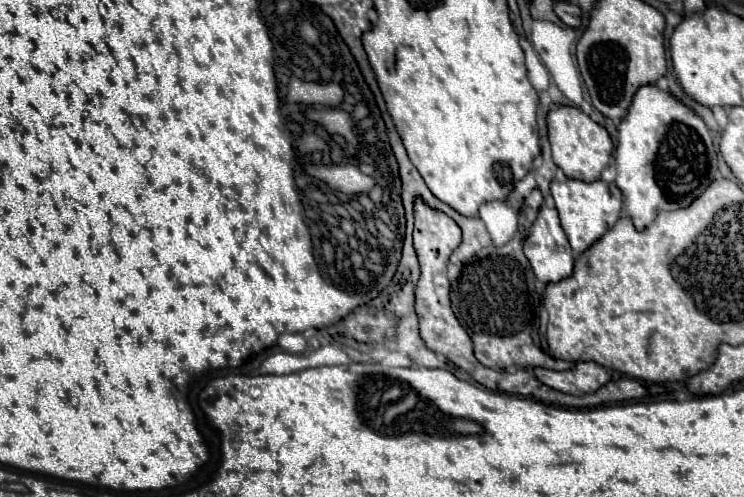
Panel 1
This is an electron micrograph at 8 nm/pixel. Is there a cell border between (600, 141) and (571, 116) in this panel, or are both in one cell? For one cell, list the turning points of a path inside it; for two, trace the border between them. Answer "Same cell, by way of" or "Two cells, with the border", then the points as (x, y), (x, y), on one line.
Same cell, by way of (577, 117)

